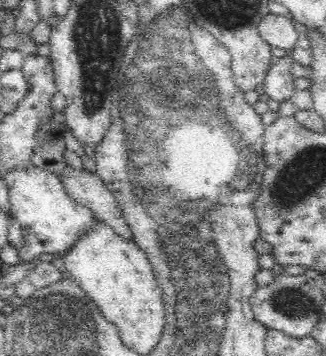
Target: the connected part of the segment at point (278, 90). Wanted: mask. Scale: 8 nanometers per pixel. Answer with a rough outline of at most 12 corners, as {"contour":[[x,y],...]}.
{"contour":[[273,59],[261,86],[276,103],[298,89],[290,72],[294,60]]}

